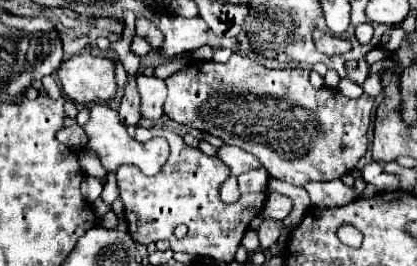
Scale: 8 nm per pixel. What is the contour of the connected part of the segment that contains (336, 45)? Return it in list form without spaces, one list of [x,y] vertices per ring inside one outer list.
[[[312,30],[312,36],[314,36],[314,44],[320,52],[328,54],[328,56],[334,56],[334,54],[346,54],[352,44],[348,40],[342,40],[338,36],[332,36],[328,32],[320,32],[320,30]]]

